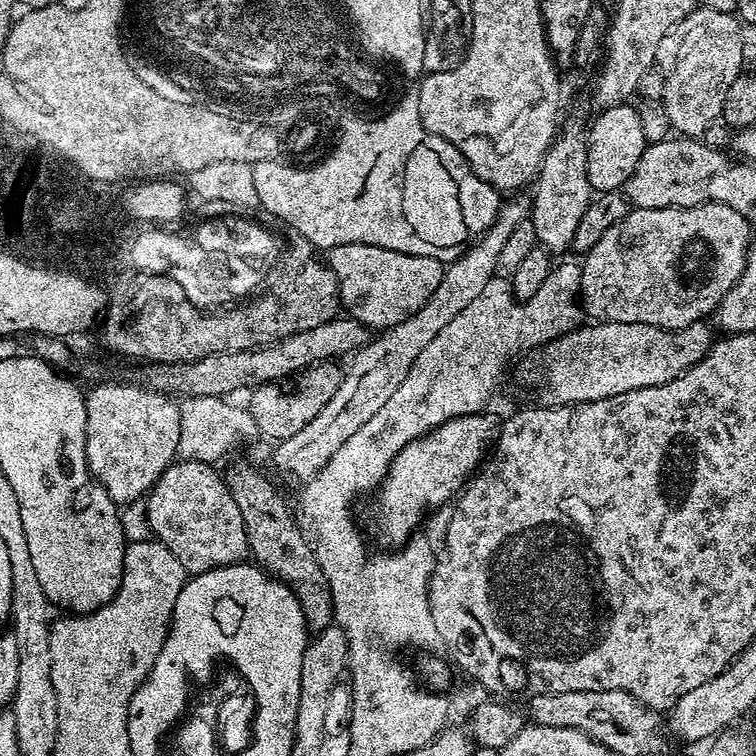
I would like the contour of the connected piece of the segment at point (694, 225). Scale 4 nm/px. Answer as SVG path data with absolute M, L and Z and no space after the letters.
M699 204L697 208L632 208L626 218L622 218L594 246L582 260L582 271L580 273L580 295L582 308L588 312L593 321L596 322L642 322L646 326L658 326L659 328L671 328L679 330L689 328L692 324L699 324L705 318L711 317L716 308L726 298L726 294L740 280L740 275L746 262L749 244L753 243L753 225L738 210L730 210L730 206L725 204Z

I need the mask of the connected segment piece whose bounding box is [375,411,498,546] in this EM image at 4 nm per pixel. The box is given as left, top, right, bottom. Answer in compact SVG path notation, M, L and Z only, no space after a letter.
M479 411L454 416L439 428L424 433L420 439L409 440L392 459L388 473L375 493L376 532L384 543L381 545L401 546L407 543L425 523L430 510L443 509L444 503L448 499L451 501L465 487L466 479L481 465L478 449L487 442L489 445L498 432L498 420L484 415L488 414Z

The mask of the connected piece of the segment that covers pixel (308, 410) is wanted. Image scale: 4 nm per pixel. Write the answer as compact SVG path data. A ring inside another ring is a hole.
M317 362L309 368L304 369L295 377L296 389L293 392L283 392L281 385L276 382L259 385L251 389L252 396L246 401L246 407L251 412L254 422L257 423L257 430L261 437L271 442L279 442L298 434L306 422L312 421L318 410L330 402L334 390L338 390L340 377L342 375L341 365L336 362Z

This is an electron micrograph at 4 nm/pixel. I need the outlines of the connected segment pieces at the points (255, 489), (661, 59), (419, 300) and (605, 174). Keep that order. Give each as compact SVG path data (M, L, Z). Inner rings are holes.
M244 460L234 461L228 469L223 469L222 475L234 502L238 502L242 510L251 559L296 595L309 629L313 633L323 631L333 623L331 588L293 509L291 512L287 502L280 497L279 490L254 465Z
M698 6L658 42L654 66L662 74L662 103L673 133L684 138L700 138L715 120L723 117L730 82L745 71L743 30L735 15Z
M346 242L327 249L326 263L336 275L343 311L369 330L393 328L422 310L434 290L438 290L446 267L445 261L438 258L402 254L362 242Z
M625 102L613 108L603 109L588 133L588 177L593 193L614 192L623 189L624 184L634 174L634 166L638 166L638 158L642 158L645 142L642 138L642 122L639 111Z

